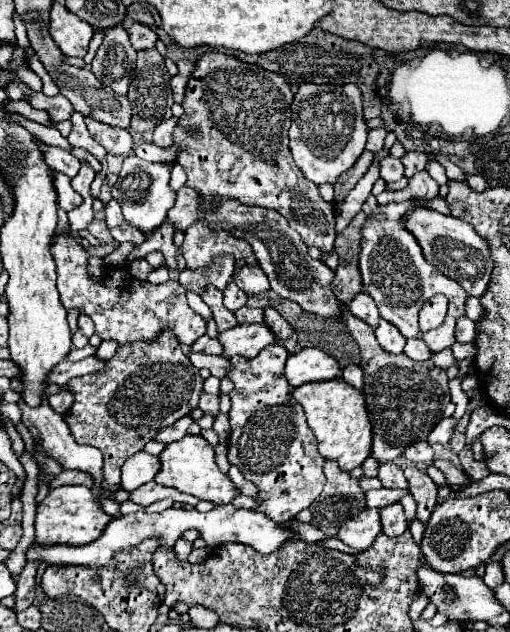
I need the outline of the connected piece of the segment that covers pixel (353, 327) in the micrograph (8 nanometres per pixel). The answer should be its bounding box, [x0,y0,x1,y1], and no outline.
[341,308,451,460]

